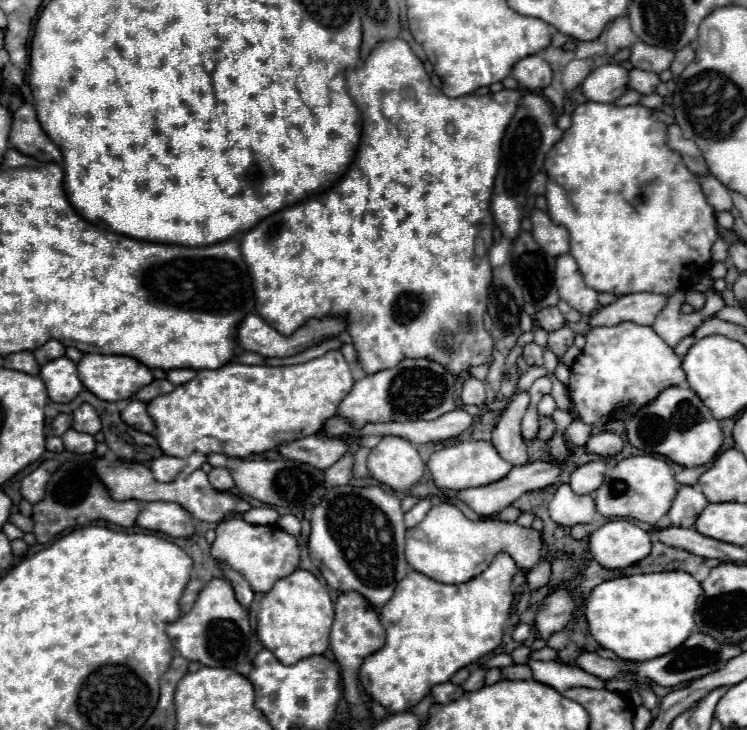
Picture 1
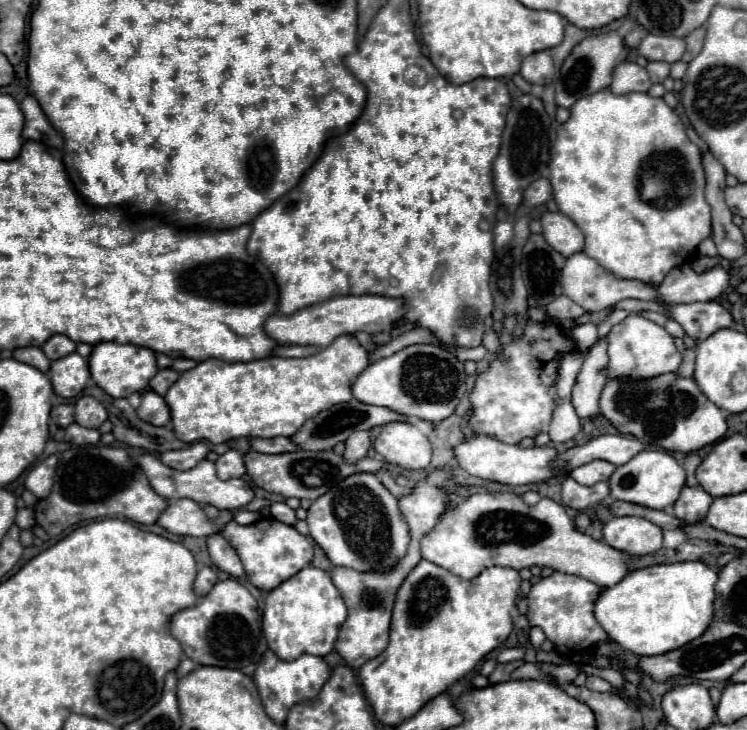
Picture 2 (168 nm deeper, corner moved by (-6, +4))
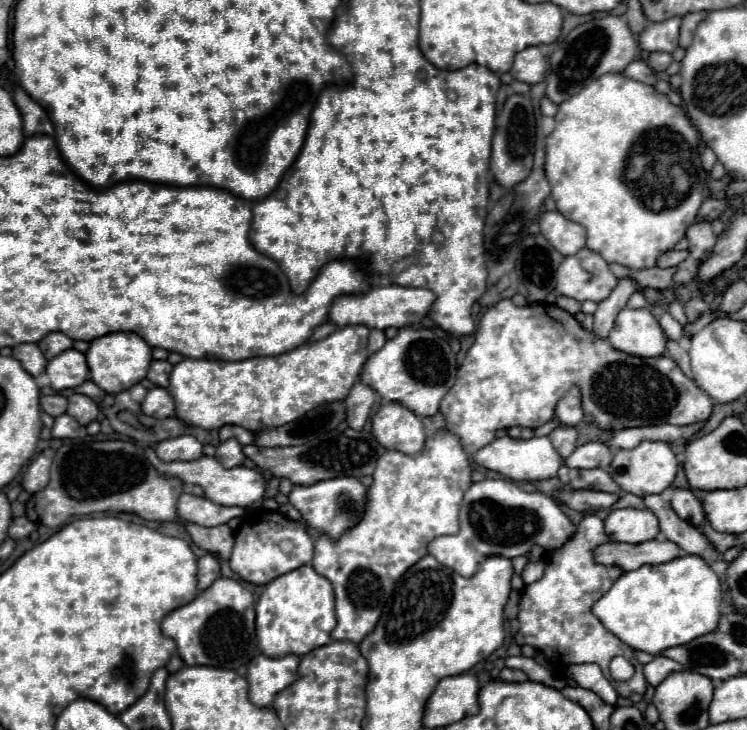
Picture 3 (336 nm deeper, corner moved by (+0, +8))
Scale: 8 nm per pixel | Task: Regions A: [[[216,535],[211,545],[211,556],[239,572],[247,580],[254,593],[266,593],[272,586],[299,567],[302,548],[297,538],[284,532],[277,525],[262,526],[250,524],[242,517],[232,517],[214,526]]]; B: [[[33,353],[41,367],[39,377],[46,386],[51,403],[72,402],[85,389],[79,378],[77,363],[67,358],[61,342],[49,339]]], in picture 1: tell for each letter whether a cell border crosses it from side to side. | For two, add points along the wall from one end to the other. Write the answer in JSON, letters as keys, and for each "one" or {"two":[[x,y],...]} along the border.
{"A":"one","B":{"two":[[65,355],[46,361],[40,366]]}}

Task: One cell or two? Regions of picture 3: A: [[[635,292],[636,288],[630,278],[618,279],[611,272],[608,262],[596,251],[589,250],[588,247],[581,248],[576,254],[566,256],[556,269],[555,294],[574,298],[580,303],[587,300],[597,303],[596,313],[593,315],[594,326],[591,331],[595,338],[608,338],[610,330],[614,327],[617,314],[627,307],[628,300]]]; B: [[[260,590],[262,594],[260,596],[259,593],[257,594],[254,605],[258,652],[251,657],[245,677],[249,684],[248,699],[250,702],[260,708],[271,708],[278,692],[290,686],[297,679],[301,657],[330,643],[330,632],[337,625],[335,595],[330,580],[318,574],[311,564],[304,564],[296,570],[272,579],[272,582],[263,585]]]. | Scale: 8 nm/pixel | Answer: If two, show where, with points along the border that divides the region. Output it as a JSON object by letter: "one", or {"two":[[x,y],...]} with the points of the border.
{"A":{"two":[[619,279],[613,290],[597,303]]},"B":{"two":[[258,652],[263,652],[269,657],[279,657],[288,653],[295,653],[300,657]]}}

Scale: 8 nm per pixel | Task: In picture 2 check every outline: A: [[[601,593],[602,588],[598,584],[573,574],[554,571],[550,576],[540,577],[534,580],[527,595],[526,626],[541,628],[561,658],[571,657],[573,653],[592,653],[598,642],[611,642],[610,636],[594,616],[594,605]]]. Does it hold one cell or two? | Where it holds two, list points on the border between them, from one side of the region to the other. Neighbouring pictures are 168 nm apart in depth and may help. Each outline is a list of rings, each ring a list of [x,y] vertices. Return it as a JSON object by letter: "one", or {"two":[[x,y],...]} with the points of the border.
{"A":"one"}

